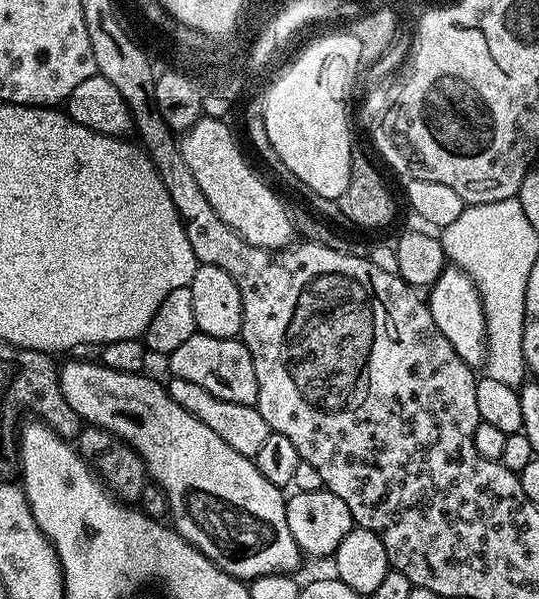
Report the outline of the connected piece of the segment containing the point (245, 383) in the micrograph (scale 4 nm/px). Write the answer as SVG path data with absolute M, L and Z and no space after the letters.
M197 331L173 353L167 354L166 361L167 372L171 376L198 383L198 387L210 391L210 395L218 395L218 399L226 399L226 403L255 405L258 399L258 375L254 375L254 359L244 342L235 337L215 338Z

